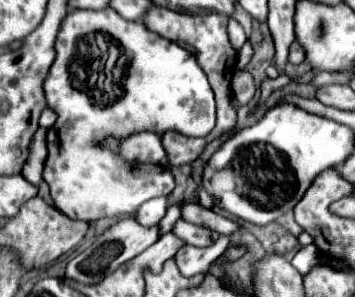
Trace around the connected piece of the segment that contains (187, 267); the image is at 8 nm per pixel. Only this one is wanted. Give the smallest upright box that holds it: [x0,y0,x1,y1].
[174,236,229,276]

